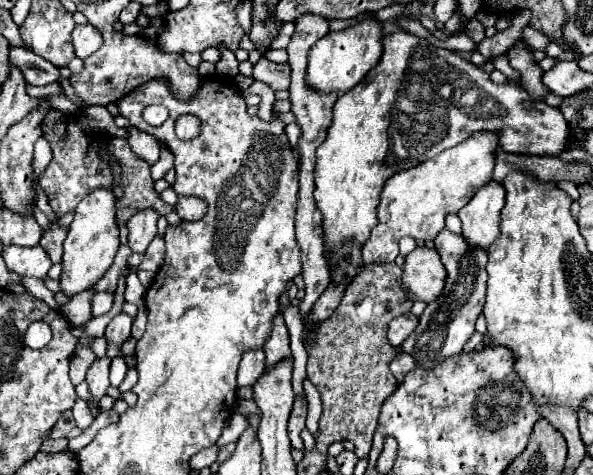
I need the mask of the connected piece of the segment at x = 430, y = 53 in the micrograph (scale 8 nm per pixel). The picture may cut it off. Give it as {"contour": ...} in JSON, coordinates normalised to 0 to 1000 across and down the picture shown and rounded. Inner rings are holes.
{"contour":[[[671,63],[658,76],[648,80],[648,114],[641,122],[641,131],[614,160],[614,168],[607,177],[600,177],[594,189],[587,189],[583,198],[577,198],[567,219],[563,219],[563,257],[560,265],[553,269],[553,286],[550,295],[540,303],[536,320],[533,320],[533,400],[530,400],[530,417],[533,417],[533,434],[536,442],[543,446],[543,497],[546,497],[546,535],[550,535],[550,552],[556,556],[556,564],[563,568],[560,560],[560,531],[573,526],[580,518],[580,509],[594,509],[594,514],[610,514],[624,501],[624,484],[637,472],[637,459],[634,459],[634,434],[641,425],[641,404],[651,387],[651,379],[658,371],[664,371],[668,362],[675,358],[685,358],[685,354],[695,354],[695,349],[705,349],[708,341],[722,337],[722,333],[732,333],[739,328],[745,316],[752,312],[762,312],[776,299],[782,299],[793,282],[806,278],[806,274],[833,274],[833,278],[843,278],[843,312],[850,312],[853,320],[867,320],[867,324],[884,324],[884,328],[944,328],[944,320],[951,320],[951,312],[958,312],[958,303],[965,299],[965,278],[961,278],[961,261],[951,253],[948,236],[941,227],[931,227],[924,219],[914,219],[914,215],[904,215],[897,227],[884,227],[880,215],[890,211],[894,202],[887,198],[884,185],[877,185],[874,177],[833,177],[826,168],[826,160],[803,143],[796,131],[762,114],[759,105],[749,105],[749,101],[735,101],[728,93],[722,93],[718,84],[691,72],[691,67],[681,67],[681,63]]]}

